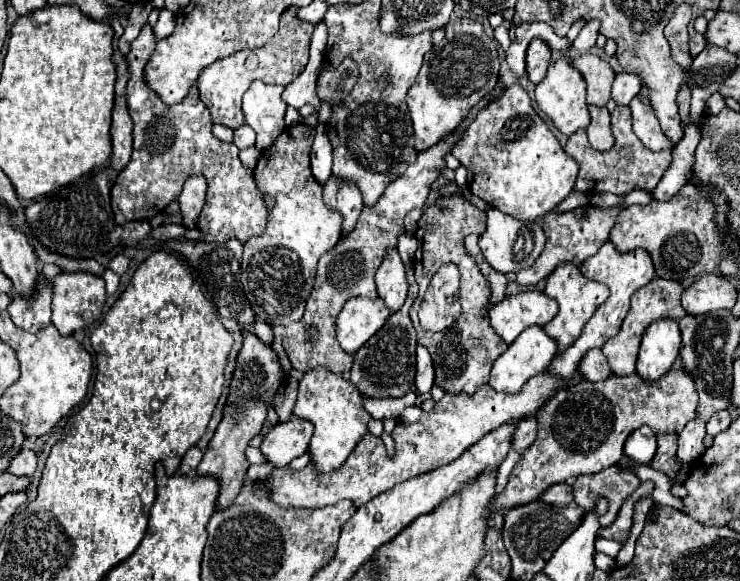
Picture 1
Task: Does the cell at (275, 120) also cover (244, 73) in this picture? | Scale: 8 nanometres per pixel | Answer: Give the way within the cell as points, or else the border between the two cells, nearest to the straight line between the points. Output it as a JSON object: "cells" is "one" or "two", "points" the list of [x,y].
{"cells":"two","points":[[246,123],[242,109],[242,99],[248,87],[255,80],[259,79],[265,82],[265,84],[285,87]]}

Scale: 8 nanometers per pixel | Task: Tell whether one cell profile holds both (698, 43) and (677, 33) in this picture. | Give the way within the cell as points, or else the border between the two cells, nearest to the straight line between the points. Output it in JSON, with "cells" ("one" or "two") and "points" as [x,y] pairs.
{"cells":"two","points":[[690,40],[689,48],[691,56],[693,57]]}

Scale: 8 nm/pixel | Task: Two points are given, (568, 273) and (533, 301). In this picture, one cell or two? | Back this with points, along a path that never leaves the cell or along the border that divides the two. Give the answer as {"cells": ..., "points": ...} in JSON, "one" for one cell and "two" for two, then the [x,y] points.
{"cells":"two","points":[[542,327],[551,322],[558,314],[557,301],[547,296],[545,291]]}

